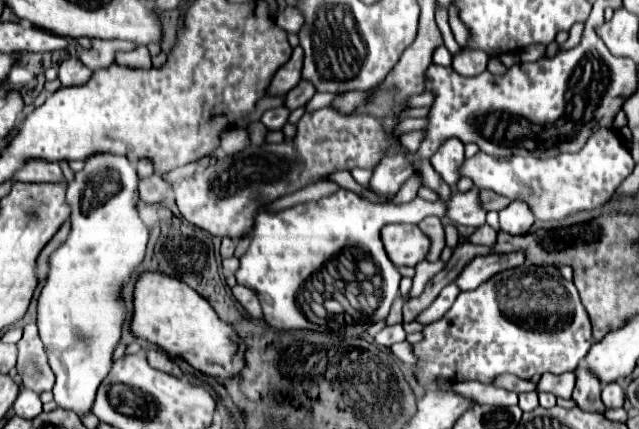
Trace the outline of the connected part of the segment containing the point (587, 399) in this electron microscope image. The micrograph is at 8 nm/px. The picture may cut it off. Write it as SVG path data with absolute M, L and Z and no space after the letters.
M581 364L575 370L577 376L577 386L573 392L573 400L577 402L577 406L581 410L589 410L589 412L605 412L605 404L601 400L601 380L585 366Z

